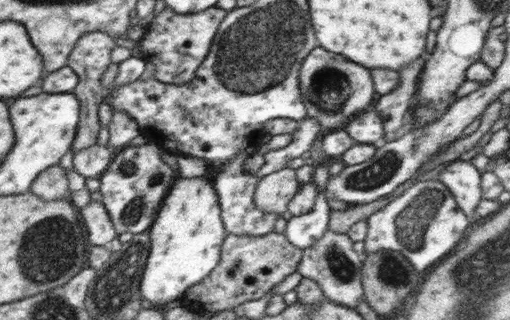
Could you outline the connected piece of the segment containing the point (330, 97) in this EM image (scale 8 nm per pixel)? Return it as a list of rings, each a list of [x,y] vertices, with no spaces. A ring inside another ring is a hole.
[[[319,46],[314,47],[303,59],[301,69],[299,69],[298,80],[299,95],[305,108],[305,114],[309,117],[313,117],[315,121],[319,121],[321,125],[323,125],[323,121],[325,121],[325,119],[323,119],[325,113],[323,113],[321,109],[331,107],[331,105],[335,104],[343,105],[343,102],[349,100],[352,96],[367,101],[369,97],[373,97],[374,92],[371,74],[368,69],[340,55],[329,53],[329,51],[325,51],[325,49]],[[309,103],[311,103],[311,105],[309,105]],[[313,103],[321,108],[315,109]],[[307,107],[309,107],[309,111],[307,111]]]

